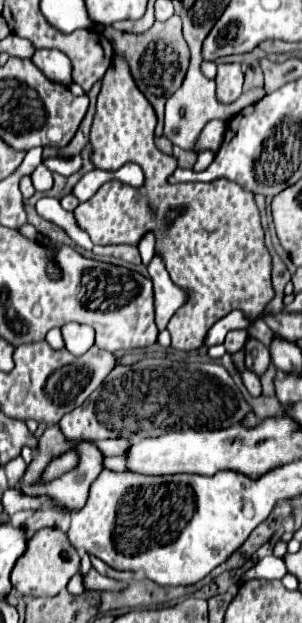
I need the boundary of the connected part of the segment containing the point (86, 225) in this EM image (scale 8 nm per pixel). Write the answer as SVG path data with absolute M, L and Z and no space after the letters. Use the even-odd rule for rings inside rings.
M116 53L114 59L112 59L112 63L110 63L110 67L108 67L108 71L106 71L106 75L104 75L104 79L102 79L102 91L100 91L100 95L98 95L96 115L94 115L94 123L92 123L92 131L90 131L90 145L92 145L90 161L92 161L92 165L94 165L96 169L104 169L104 171L114 171L114 169L122 167L124 163L134 161L134 163L138 163L138 165L142 167L142 171L144 171L144 175L146 175L146 181L144 181L142 187L130 187L130 185L126 185L126 183L122 183L122 181L108 181L108 183L104 183L104 185L98 189L98 193L96 193L88 203L80 203L80 205L74 209L74 219L76 219L78 227L80 227L82 231L86 231L86 233L90 235L90 239L92 239L96 245L118 245L118 243L124 243L124 245L138 245L146 233L154 233L154 237L156 237L156 253L162 257L162 261L164 261L164 265L166 265L166 271L170 273L170 277L174 279L176 285L186 287L186 289L190 289L190 291L194 293L194 295L192 295L192 301L188 301L188 305L184 305L182 309L178 309L176 315L174 315L174 317L170 319L170 323L168 323L168 331L170 331L170 335L172 335L172 347L174 347L174 349L180 349L180 351L194 351L194 349L198 349L198 347L202 347L202 341L204 341L208 329L210 329L216 321L220 321L222 317L226 317L230 311L242 309L250 319L256 319L258 315L264 313L266 305L274 299L274 287L272 287L272 281L270 281L270 275L272 275L272 257L270 257L270 253L268 253L268 249L266 249L266 245L264 245L264 231L262 231L262 223L260 223L260 211L258 211L256 201L254 201L254 193L242 189L238 183L234 183L234 181L230 181L230 179L216 179L216 181L212 181L212 183L170 185L170 183L168 183L168 177L170 177L170 175L174 173L174 169L178 167L178 161L176 161L176 157L166 155L166 153L162 153L162 151L156 147L156 143L154 143L154 129L156 129L156 113L154 113L152 105L146 101L146 97L142 95L142 91L138 89L138 85L134 85L134 77L130 77L130 67L126 65L126 59L124 59L124 57L118 57L118 53ZM176 209L178 209L178 215L176 215L174 219L168 219L168 213L170 213L170 211L176 211Z

